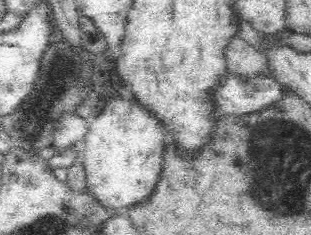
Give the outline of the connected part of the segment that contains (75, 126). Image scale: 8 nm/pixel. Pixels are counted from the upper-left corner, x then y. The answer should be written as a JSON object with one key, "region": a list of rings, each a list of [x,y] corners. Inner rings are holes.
{"region":[[[66,111],[58,115],[54,121],[53,142],[56,142],[58,149],[72,147],[82,144],[88,134],[89,120],[82,119],[80,115]]]}

